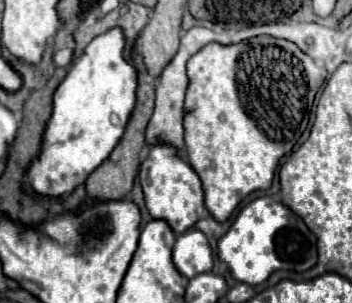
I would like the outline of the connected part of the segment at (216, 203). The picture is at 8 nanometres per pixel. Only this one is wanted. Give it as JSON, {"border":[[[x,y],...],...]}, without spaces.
{"border":[[[257,35],[253,39],[241,41],[241,43],[231,43],[231,45],[221,45],[221,43],[207,43],[201,51],[197,51],[189,61],[187,61],[187,77],[189,77],[189,87],[187,87],[187,99],[185,99],[185,145],[187,145],[187,157],[191,167],[195,169],[195,173],[201,177],[203,183],[203,193],[205,193],[205,207],[209,209],[209,213],[217,219],[217,221],[227,221],[229,215],[233,213],[233,209],[239,205],[239,201],[259,189],[269,189],[273,183],[273,175],[277,169],[277,163],[283,155],[291,153],[293,145],[299,141],[301,133],[307,127],[309,115],[311,115],[311,107],[313,107],[313,99],[319,91],[319,87],[323,85],[327,71],[325,67],[321,67],[317,61],[313,61],[307,53],[303,53],[293,41],[287,39],[275,39],[271,35]]]}

